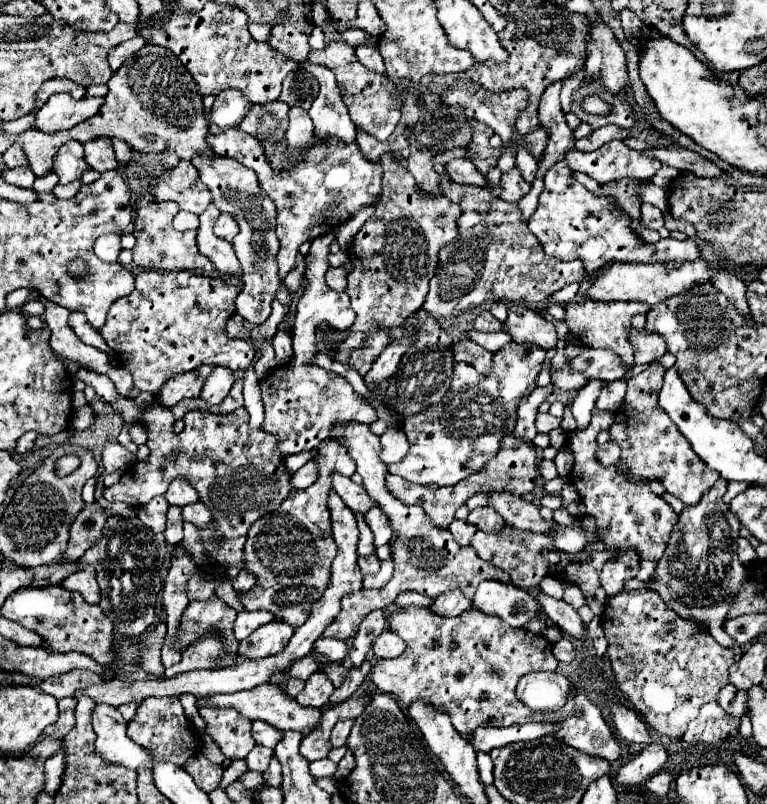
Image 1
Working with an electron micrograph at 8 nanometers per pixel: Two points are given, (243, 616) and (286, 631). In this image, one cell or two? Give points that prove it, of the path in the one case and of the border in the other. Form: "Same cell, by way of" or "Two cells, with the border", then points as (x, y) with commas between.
Two cells, with the border (239, 642), (246, 639), (258, 627), (275, 620)

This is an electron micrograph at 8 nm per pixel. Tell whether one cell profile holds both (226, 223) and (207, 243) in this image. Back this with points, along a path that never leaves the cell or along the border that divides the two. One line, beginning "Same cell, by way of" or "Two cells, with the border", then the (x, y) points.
Two cells, with the border (221, 214), (216, 219), (213, 228), (214, 235), (224, 241), (231, 242)

